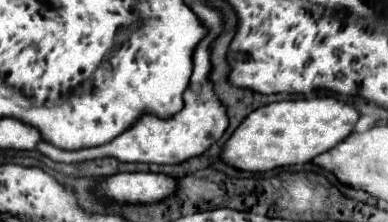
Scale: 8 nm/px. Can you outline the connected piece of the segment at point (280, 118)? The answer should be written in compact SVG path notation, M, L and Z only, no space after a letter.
M312 96L312 98L272 102L272 104L256 108L252 114L248 114L244 118L244 122L234 130L234 134L226 142L226 146L222 150L222 160L226 160L230 166L236 166L236 168L248 170L248 172L266 172L266 170L274 170L278 166L306 164L312 158L316 158L318 154L332 150L336 144L340 144L344 138L348 138L358 120L360 120L360 112L358 112L356 104L352 100L338 100L334 96Z

